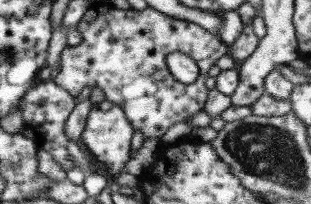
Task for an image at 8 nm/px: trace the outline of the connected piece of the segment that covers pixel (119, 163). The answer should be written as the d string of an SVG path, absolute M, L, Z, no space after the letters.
M105 100L93 104L92 108L90 108L80 143L85 150L88 150L90 157L104 162L110 172L120 174L120 172L125 170L126 162L130 160L130 146L134 132L135 128L128 121L124 109Z

